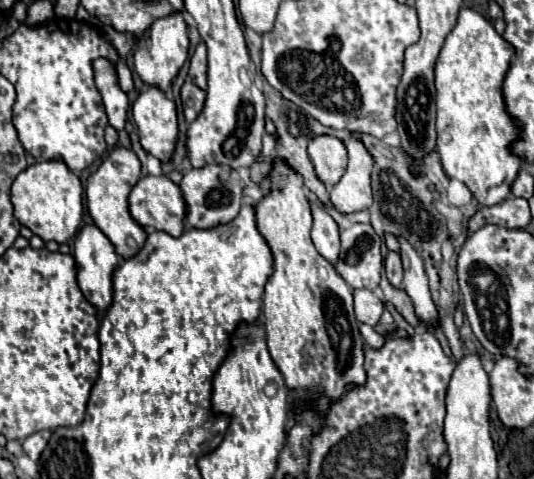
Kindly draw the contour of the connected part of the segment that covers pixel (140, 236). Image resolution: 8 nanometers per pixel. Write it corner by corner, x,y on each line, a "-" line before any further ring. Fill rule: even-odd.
117,147
105,157
99,169
89,175
87,187
85,187
87,211
93,219
93,225
103,231
103,235
113,243
115,253
123,259
135,257
147,239
145,229
129,213
129,193
139,181
139,177
141,177
141,163
137,155
133,151

